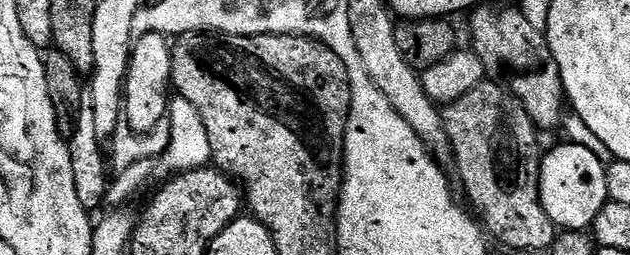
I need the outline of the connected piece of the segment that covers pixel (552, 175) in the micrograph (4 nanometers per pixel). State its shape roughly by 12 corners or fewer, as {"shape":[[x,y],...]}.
{"shape":[[583,145],[542,154],[541,204],[584,231],[609,202],[606,164]]}

